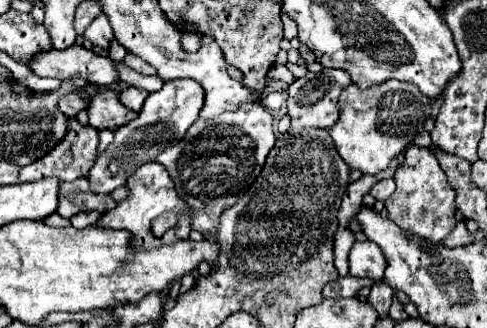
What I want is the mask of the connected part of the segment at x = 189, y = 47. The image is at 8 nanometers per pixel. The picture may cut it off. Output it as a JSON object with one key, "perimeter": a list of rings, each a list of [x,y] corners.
{"perimeter":[[[183,34],[181,44],[185,52],[195,52],[201,46],[201,36],[199,34]]]}

